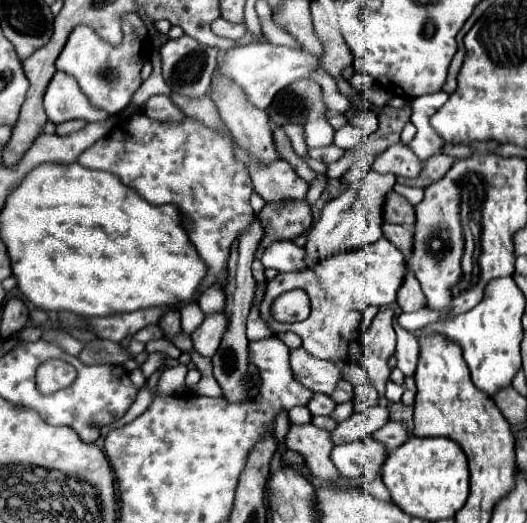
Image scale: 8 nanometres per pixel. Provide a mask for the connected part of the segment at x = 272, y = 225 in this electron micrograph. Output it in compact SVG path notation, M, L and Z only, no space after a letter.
M305 199L301 201L279 201L267 203L261 213L257 215L265 235L257 249L257 259L261 257L263 249L277 239L295 239L303 235L313 222L311 208Z

